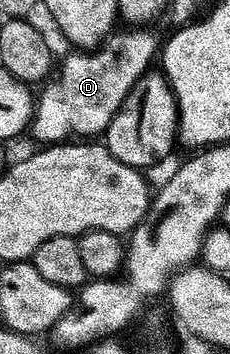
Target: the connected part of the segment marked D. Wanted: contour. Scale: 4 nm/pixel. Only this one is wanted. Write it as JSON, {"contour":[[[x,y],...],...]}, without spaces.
{"contour":[[[148,28],[122,30],[113,33],[99,50],[72,52],[61,66],[59,63],[57,78],[39,91],[30,134],[42,144],[96,140],[104,136],[123,102],[140,79],[153,69],[152,61],[155,58],[157,61],[162,50],[161,39],[156,39]]]}

